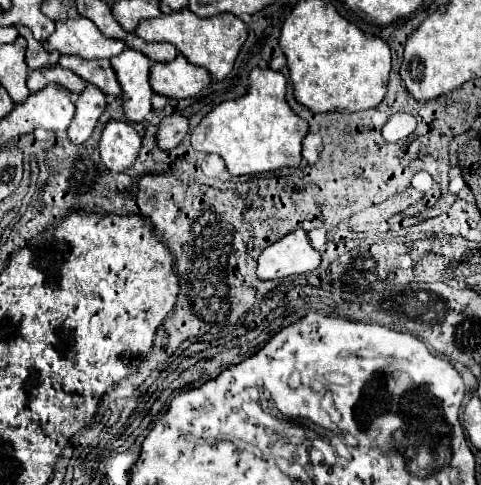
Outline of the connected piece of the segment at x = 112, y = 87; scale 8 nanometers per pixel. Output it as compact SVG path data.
M61 56L59 64L73 70L85 82L97 86L101 92L121 96L121 84L117 82L117 74L113 74L109 60L81 60L79 56Z

